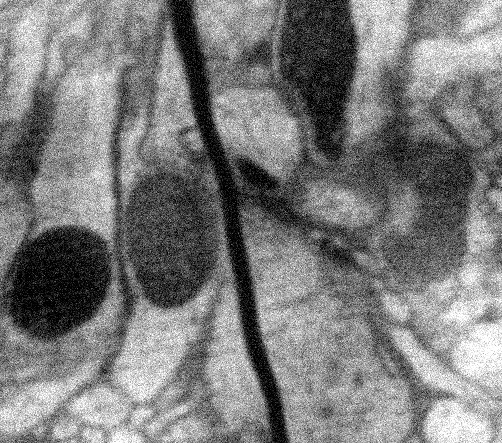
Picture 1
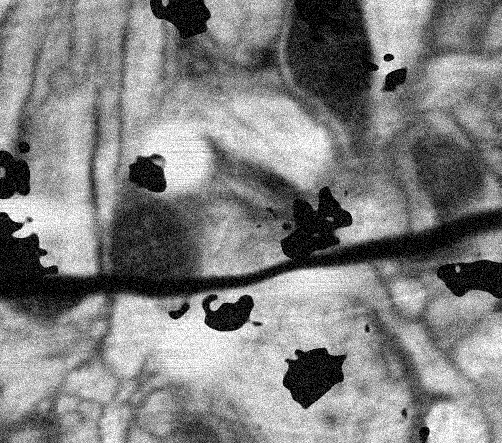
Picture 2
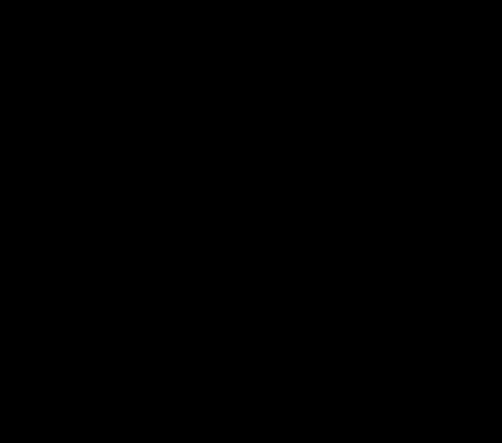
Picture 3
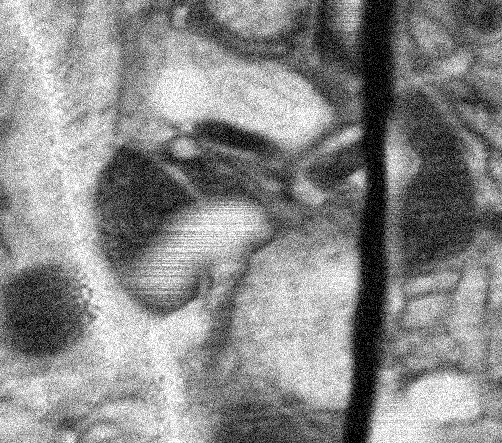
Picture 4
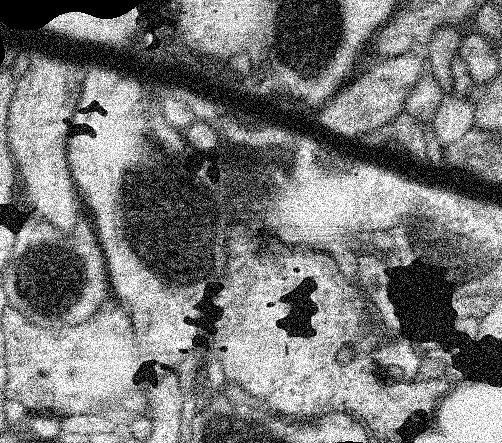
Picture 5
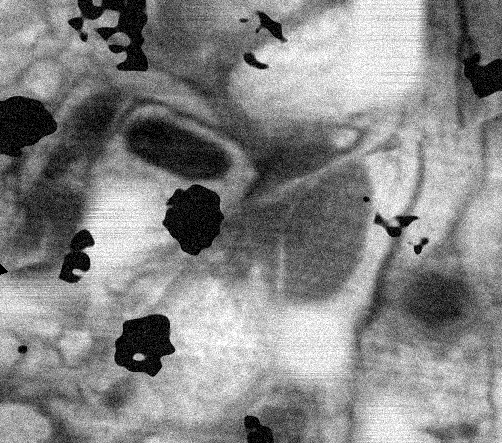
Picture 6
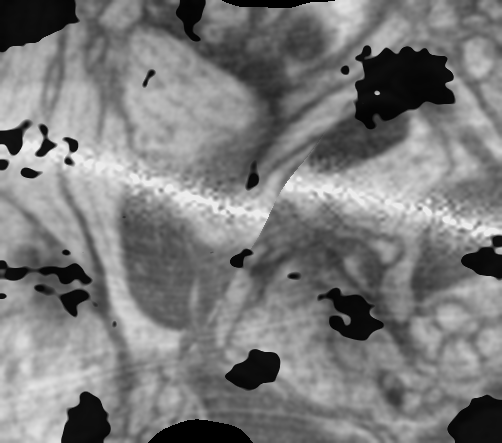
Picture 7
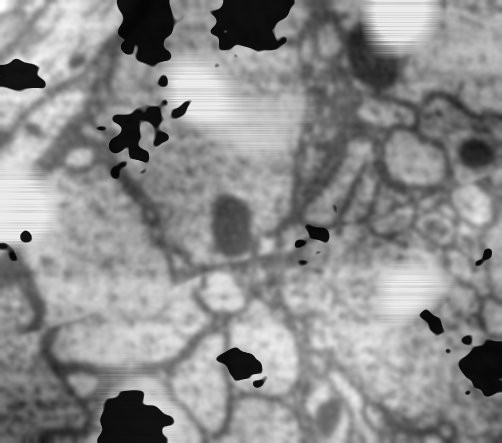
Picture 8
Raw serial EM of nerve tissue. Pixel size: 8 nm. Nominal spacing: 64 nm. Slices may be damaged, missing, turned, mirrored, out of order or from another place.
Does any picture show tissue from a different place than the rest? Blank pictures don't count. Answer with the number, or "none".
8

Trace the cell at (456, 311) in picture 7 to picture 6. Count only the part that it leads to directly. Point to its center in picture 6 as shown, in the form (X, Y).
(43, 329)

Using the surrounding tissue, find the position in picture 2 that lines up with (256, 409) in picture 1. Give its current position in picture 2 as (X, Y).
(223, 395)

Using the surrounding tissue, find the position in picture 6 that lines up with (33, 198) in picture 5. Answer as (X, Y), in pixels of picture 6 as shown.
(443, 228)

